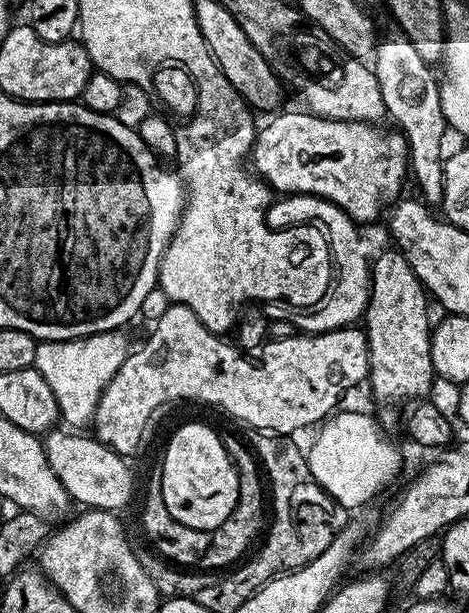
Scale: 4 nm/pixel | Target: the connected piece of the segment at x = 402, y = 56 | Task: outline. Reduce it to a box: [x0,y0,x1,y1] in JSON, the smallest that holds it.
[371,33,447,204]

